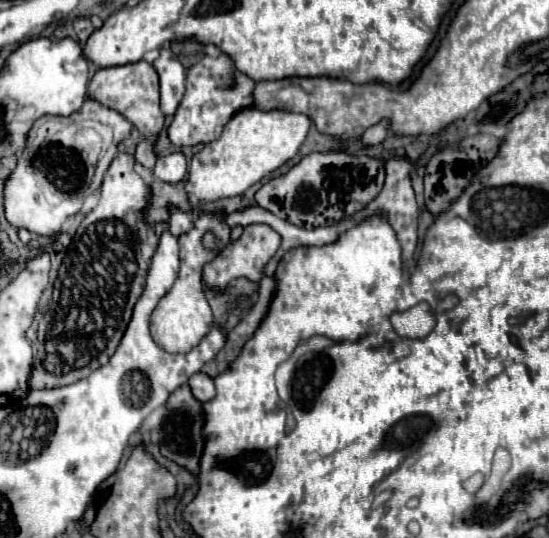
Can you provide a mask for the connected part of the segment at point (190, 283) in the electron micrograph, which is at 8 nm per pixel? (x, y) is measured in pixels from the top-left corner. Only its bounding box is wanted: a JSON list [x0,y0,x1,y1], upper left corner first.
[151,216,231,352]

